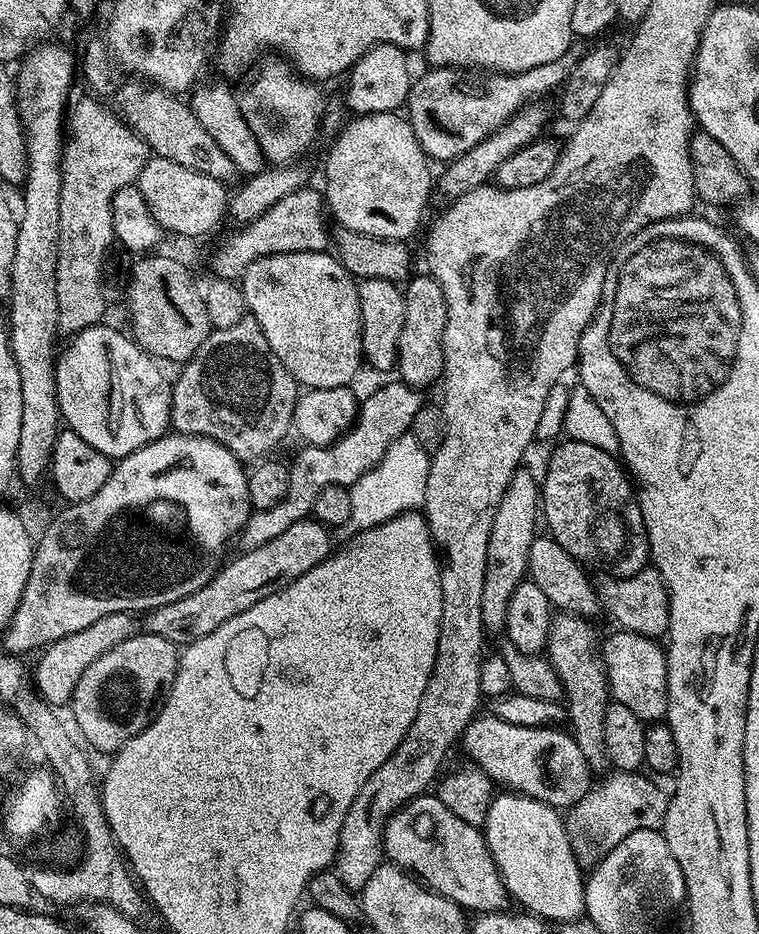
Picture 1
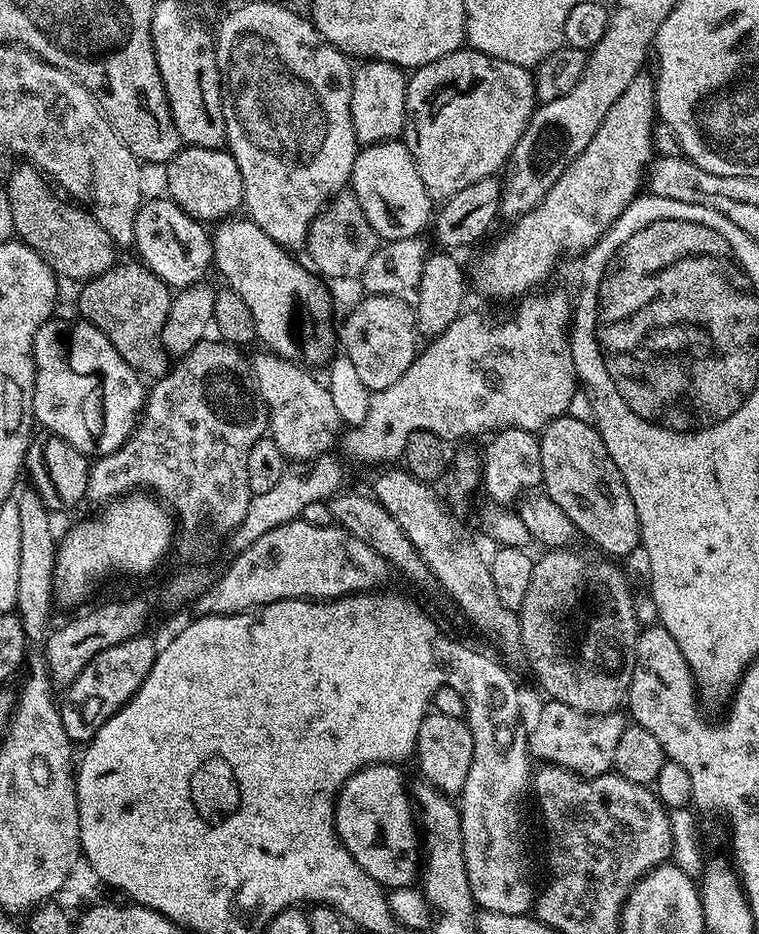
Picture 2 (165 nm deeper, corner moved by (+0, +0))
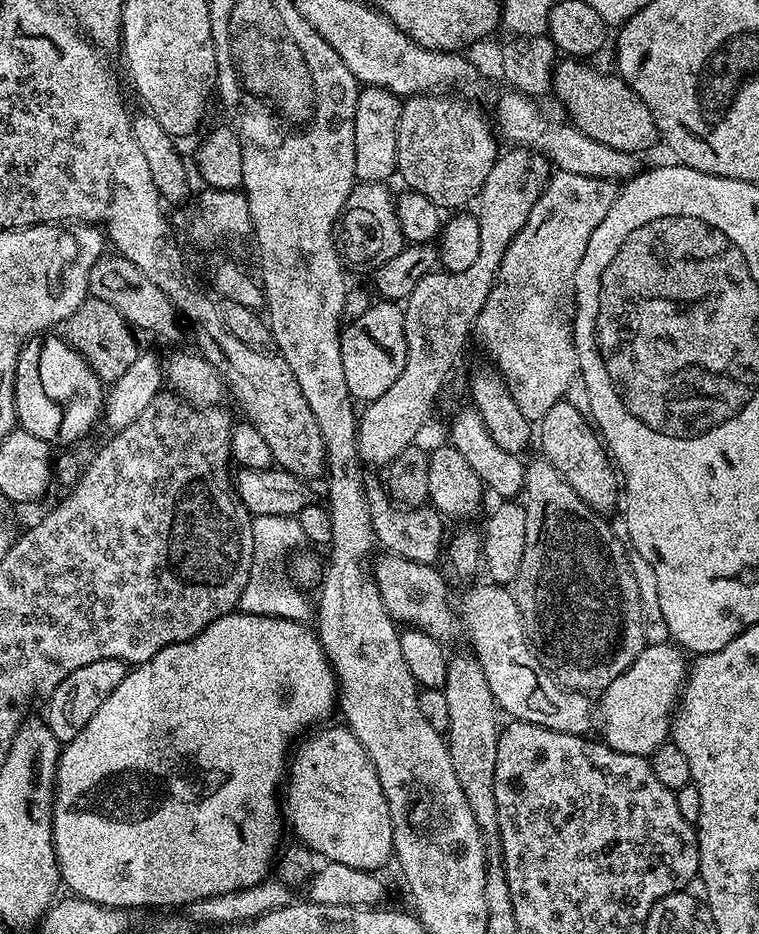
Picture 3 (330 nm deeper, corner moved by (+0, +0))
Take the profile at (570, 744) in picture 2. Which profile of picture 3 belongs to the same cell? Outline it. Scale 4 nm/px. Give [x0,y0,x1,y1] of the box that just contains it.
[598,643,690,758]

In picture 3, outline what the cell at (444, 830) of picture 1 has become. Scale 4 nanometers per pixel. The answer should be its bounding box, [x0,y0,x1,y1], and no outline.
[282,726,394,873]

